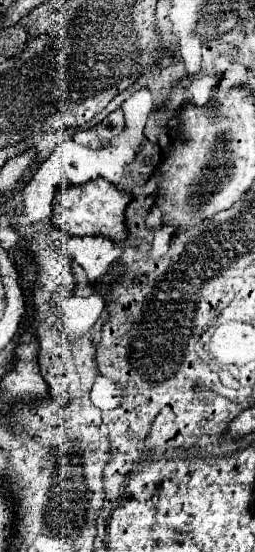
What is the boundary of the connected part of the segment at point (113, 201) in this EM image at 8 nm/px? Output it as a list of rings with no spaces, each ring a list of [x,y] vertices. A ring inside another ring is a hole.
[[[94,179],[84,185],[62,185],[54,197],[54,225],[68,235],[104,235],[112,241],[122,241],[128,237],[124,225],[124,209],[132,195],[122,193],[112,183]]]

